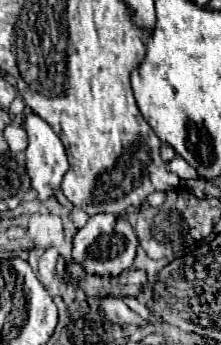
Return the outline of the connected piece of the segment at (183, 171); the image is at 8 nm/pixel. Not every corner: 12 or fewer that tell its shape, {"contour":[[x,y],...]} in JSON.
{"contour":[[176,156],[170,160],[168,170],[178,178],[198,178],[196,170]]}

